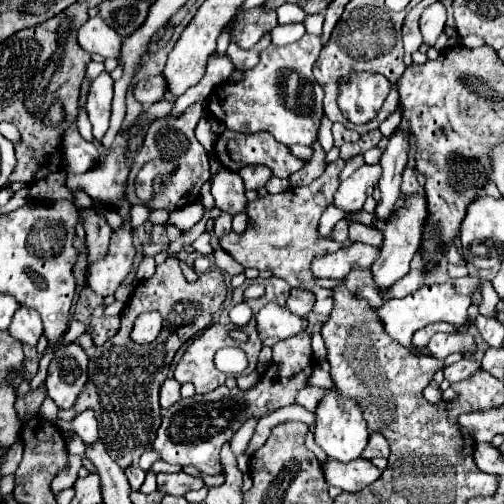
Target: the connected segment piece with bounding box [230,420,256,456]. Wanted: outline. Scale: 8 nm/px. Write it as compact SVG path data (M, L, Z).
M248 420L248 422L234 434L234 440L230 442L230 446L232 446L232 450L234 450L234 456L240 456L240 454L246 450L248 440L250 440L250 436L254 434L254 428L256 428L256 420Z

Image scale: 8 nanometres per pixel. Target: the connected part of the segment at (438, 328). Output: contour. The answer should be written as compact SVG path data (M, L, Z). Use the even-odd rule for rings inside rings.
M430 324L430 328L422 328L418 330L414 336L412 336L412 344L418 346L418 348L426 348L430 338L436 334L436 332L456 332L454 326L450 324Z

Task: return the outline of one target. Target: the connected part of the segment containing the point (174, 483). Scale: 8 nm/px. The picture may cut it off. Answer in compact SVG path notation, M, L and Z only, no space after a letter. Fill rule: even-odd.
M158 472L158 488L162 488L166 494L172 496L184 496L188 490L202 488L204 482L200 476L190 476L186 472L170 474L170 472Z

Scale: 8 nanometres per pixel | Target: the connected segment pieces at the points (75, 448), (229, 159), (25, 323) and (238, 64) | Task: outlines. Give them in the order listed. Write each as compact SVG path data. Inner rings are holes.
M76 436L72 437L72 440L66 441L66 447L70 454L79 454L82 459L84 468L88 468L90 472L96 472L96 468L92 466L92 462L88 462L88 458L85 456L85 445L82 442L81 438Z
M224 130L214 146L216 150L216 156L218 160L224 164L224 168L230 168L232 172L238 172L240 168L244 166L250 166L250 164L266 164L274 176L278 178L290 178L296 170L300 170L304 166L302 160L294 158L292 152L280 144L278 140L274 140L272 134L268 132L254 132L254 134L244 134L244 132L232 132L232 130Z
M20 306L20 310L16 312L16 316L8 328L8 332L10 332L10 336L20 340L22 344L36 348L40 336L44 334L44 328L42 328L42 320L36 312L30 312L30 308Z
M270 33L265 34L260 42L249 50L244 51L234 43L230 43L227 48L227 55L237 70L252 69L259 62L261 51L268 48L271 44Z

